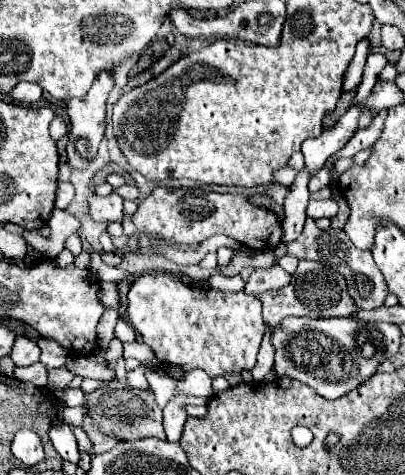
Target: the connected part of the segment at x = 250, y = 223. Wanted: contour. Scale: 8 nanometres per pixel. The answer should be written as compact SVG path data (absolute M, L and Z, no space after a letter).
M157 187L145 197L135 215L135 227L149 235L177 245L197 247L211 235L227 235L253 251L275 249L281 243L281 221L269 209L253 205L245 195L221 195L203 189L163 189Z

